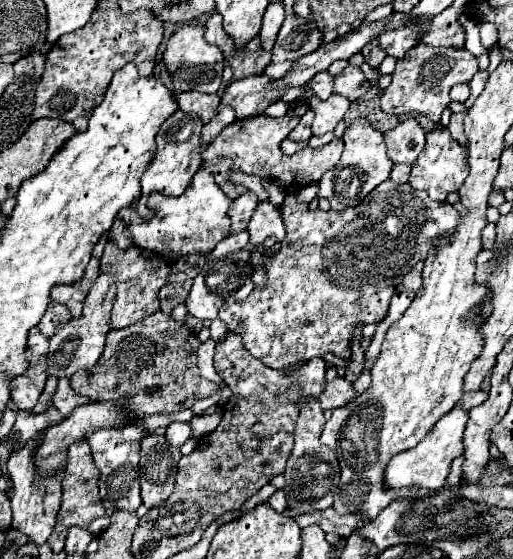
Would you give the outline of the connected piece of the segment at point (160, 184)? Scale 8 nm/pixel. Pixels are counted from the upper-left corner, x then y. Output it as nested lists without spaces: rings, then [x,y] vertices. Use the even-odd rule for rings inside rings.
[[[177,110],[173,116],[169,116],[163,122],[163,126],[161,126],[161,130],[157,134],[157,154],[155,154],[155,160],[149,164],[149,168],[145,170],[145,174],[141,178],[143,194],[141,194],[139,204],[135,204],[137,212],[143,218],[151,218],[151,214],[153,214],[145,206],[147,196],[151,192],[157,190],[157,192],[167,196],[180,196],[191,184],[193,176],[201,168],[201,156],[199,156],[201,128],[203,128],[203,122],[195,114],[189,114],[189,112],[183,112],[183,110]]]

